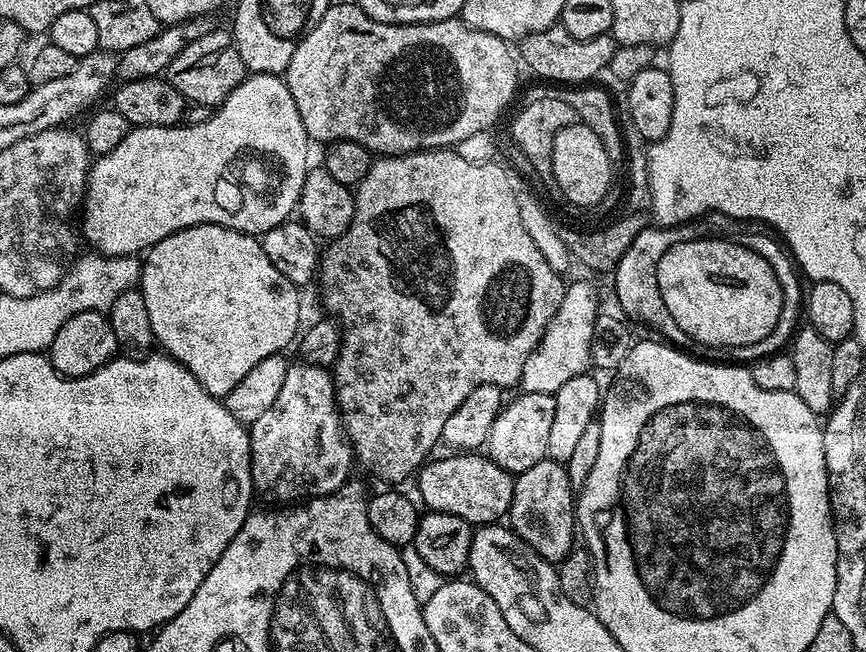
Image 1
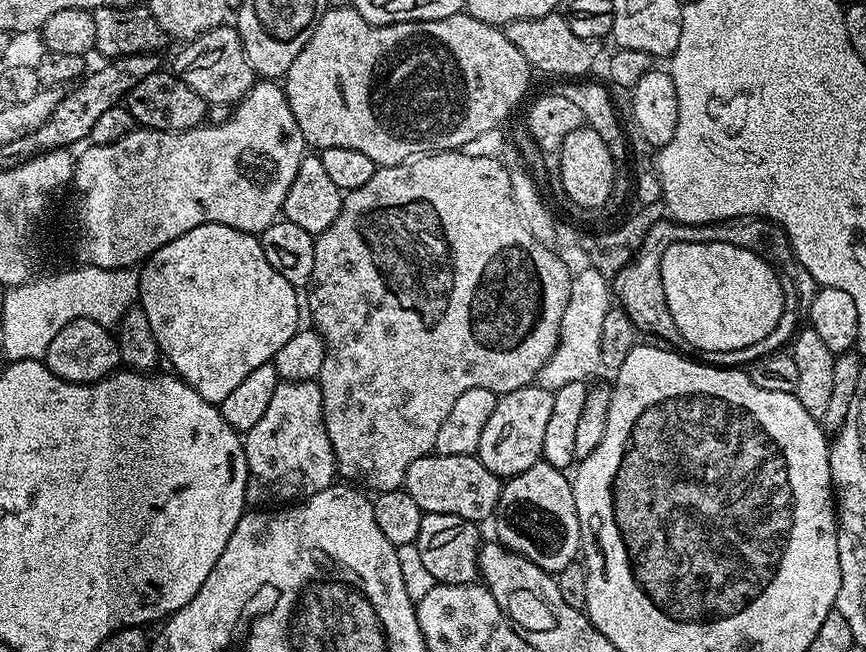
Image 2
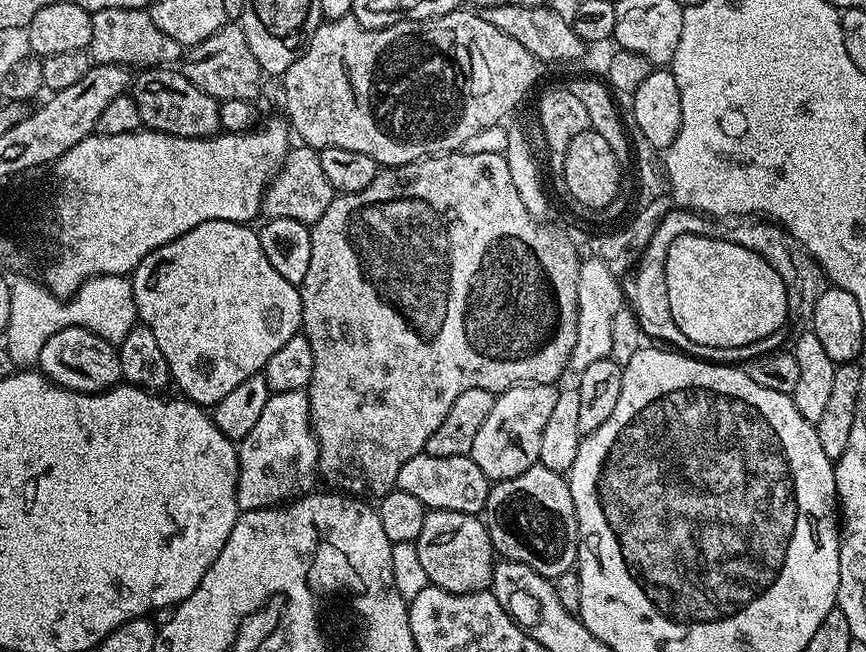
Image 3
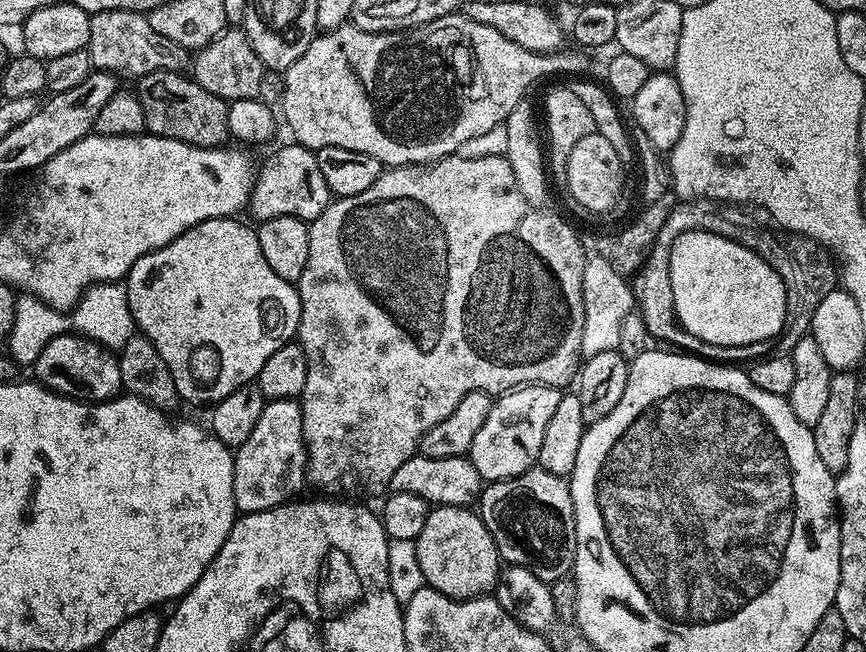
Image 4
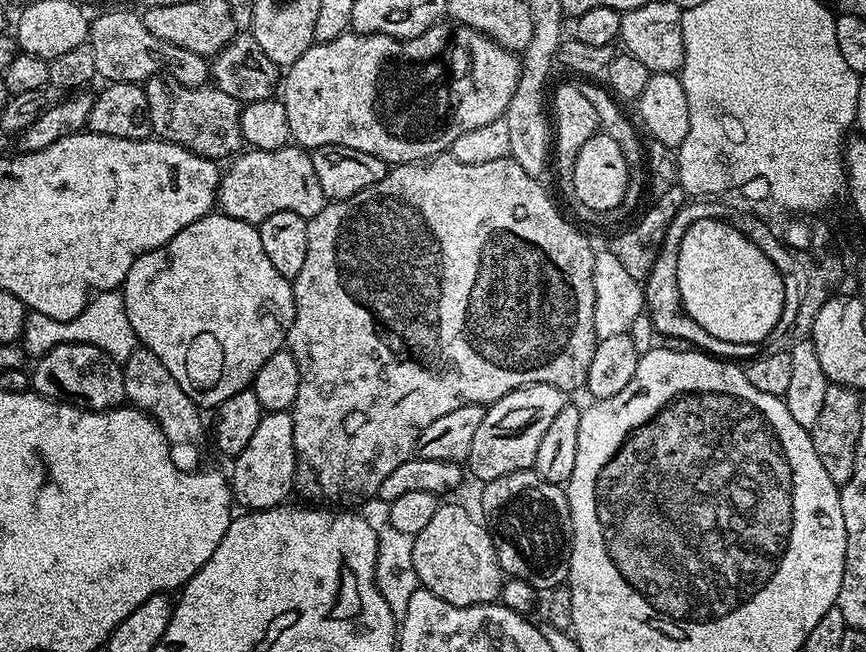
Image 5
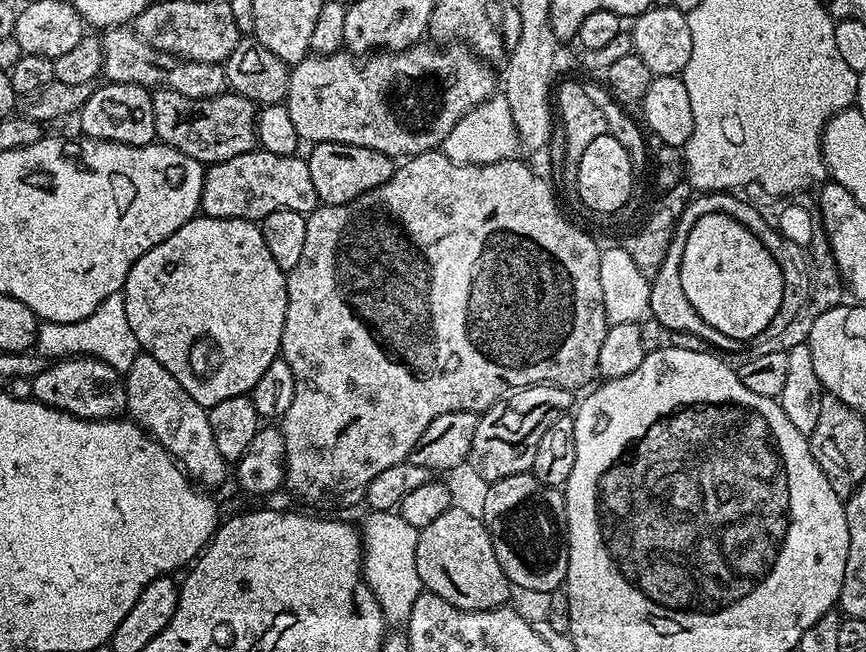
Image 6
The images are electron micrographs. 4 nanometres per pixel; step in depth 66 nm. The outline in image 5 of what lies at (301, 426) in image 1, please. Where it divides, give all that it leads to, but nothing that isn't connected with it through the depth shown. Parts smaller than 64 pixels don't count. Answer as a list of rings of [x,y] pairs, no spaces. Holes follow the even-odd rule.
[[[291,411],[286,412],[265,412],[258,422],[258,430],[242,450],[231,461],[232,472],[230,471],[230,487],[232,489],[233,501],[240,500],[264,500],[260,502],[284,502],[288,495],[293,495],[296,486],[296,451],[294,450],[294,422]]]

